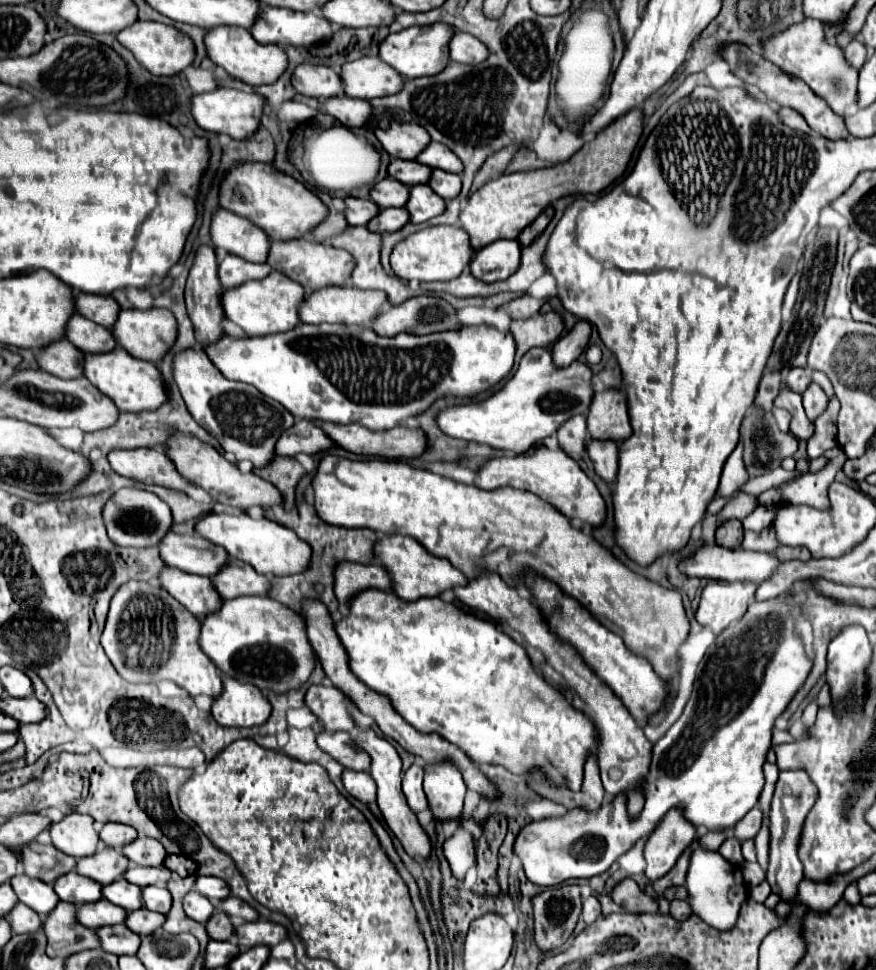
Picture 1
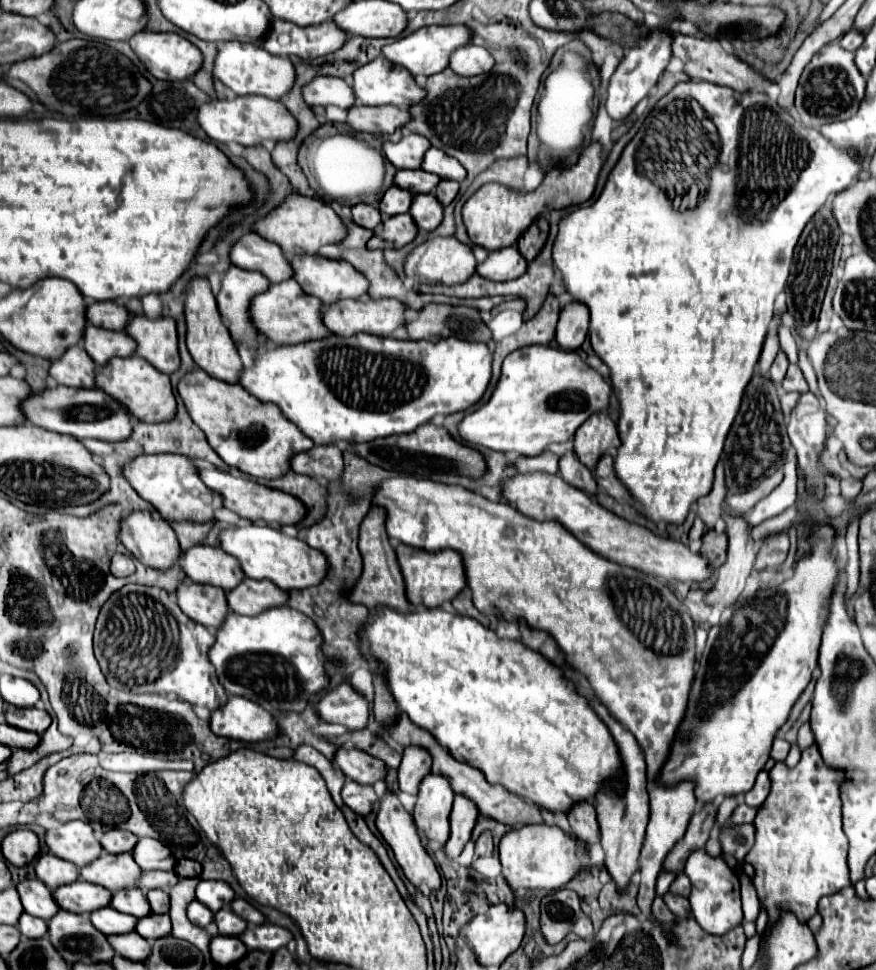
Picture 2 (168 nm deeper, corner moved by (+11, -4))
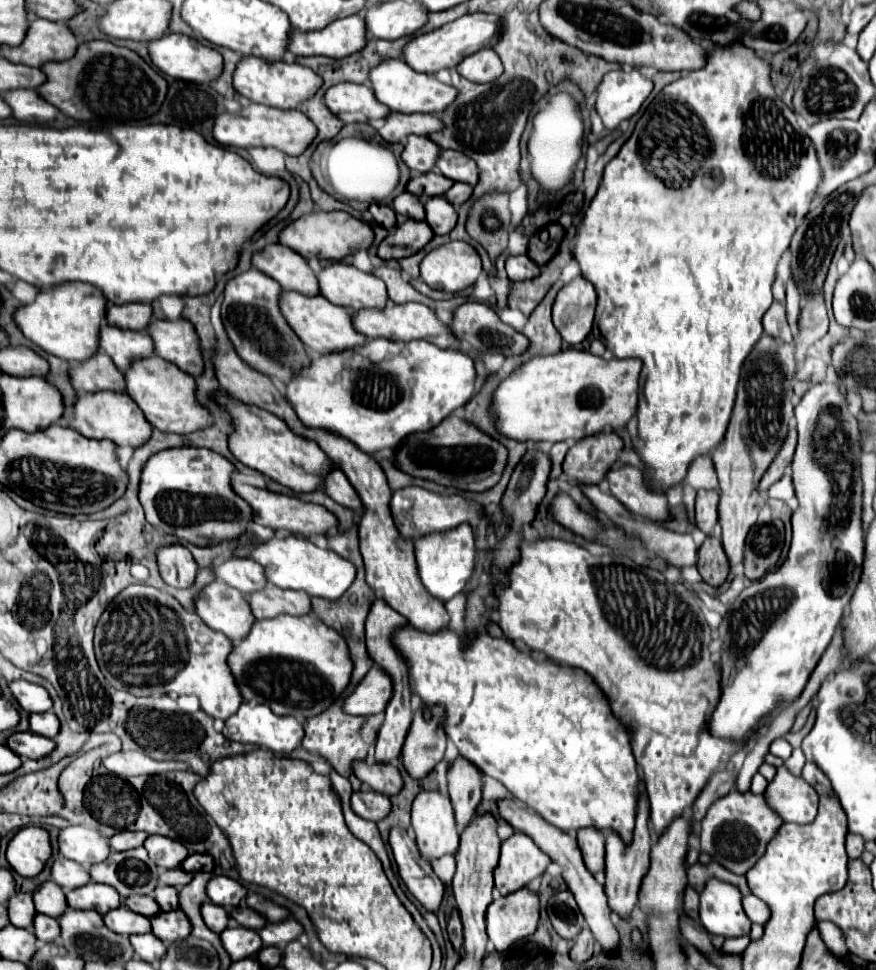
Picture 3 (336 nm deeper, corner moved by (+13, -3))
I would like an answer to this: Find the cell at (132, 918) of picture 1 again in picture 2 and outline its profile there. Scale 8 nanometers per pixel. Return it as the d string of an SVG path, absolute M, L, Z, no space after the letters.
M146 915L138 921L136 931L146 939L158 939L170 935L170 917L168 915Z

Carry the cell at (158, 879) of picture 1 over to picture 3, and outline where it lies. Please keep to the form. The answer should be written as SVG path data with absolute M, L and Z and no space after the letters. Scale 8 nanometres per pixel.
M182 868L168 870L168 872L160 874L160 884L168 884L168 886L174 886L174 888L182 888L184 884L188 884L188 880L192 880L192 874L184 872Z

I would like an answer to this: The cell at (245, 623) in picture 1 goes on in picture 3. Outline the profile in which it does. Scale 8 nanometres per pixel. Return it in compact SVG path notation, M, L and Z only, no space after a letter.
M280 614L270 620L256 620L248 636L240 640L234 646L234 650L228 654L228 666L246 702L266 704L272 708L274 714L280 716L290 714L294 718L300 716L310 718L326 710L332 702L340 698L340 694L350 682L350 672L352 672L352 660L348 656L346 640L334 628L328 628L326 624L322 624L320 618L312 614L304 614L304 616Z

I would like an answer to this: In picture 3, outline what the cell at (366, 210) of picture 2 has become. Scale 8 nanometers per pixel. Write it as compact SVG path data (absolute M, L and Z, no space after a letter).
M370 204L368 210L372 212L376 224L384 226L386 230L394 228L394 224L396 224L396 214L394 214L394 210L392 210L390 206L384 206L384 204Z

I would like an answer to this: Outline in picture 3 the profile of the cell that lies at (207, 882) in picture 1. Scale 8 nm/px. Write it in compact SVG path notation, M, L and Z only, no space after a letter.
M212 876L206 886L206 896L210 902L228 910L240 904L240 900L246 896L246 888L228 876Z

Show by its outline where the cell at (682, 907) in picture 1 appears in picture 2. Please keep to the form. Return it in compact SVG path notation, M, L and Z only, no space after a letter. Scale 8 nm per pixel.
M666 893L666 895L664 895L664 901L666 901L668 909L670 909L678 919L688 919L688 917L690 917L690 903L688 903L686 897Z

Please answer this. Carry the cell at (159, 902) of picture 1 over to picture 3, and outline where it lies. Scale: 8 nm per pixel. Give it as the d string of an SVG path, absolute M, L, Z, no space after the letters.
M158 886L154 890L154 900L160 904L160 910L168 912L168 910L176 910L176 888L172 886Z

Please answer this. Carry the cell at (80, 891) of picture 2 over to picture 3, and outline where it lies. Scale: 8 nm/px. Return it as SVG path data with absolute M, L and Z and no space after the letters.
M88 882L86 886L74 888L66 894L68 906L76 910L96 910L100 914L120 906L120 896L112 886Z

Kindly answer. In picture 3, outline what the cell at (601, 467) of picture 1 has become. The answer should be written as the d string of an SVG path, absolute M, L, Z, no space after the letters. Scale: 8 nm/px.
M622 464L608 472L606 476L610 484L610 492L632 512L640 516L648 516L646 520L660 522L668 518L666 510L666 496L652 496L648 488L644 488L644 474L630 466Z

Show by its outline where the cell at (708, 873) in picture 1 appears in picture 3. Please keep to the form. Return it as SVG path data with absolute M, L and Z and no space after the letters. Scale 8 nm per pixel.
M716 876L708 878L700 892L700 922L710 934L724 938L748 934L750 920L742 910L742 892L738 886Z

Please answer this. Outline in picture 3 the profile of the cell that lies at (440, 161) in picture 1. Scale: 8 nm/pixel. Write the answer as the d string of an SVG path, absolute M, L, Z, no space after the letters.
M442 150L436 160L436 170L454 182L476 184L476 164L472 164L462 152Z

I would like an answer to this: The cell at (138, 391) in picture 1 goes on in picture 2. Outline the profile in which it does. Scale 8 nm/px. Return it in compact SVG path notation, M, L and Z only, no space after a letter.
M132 355L132 357L114 357L106 365L96 367L96 385L104 389L110 397L120 401L136 419L144 423L162 423L174 417L176 399L172 393L170 377L154 369L146 359Z

